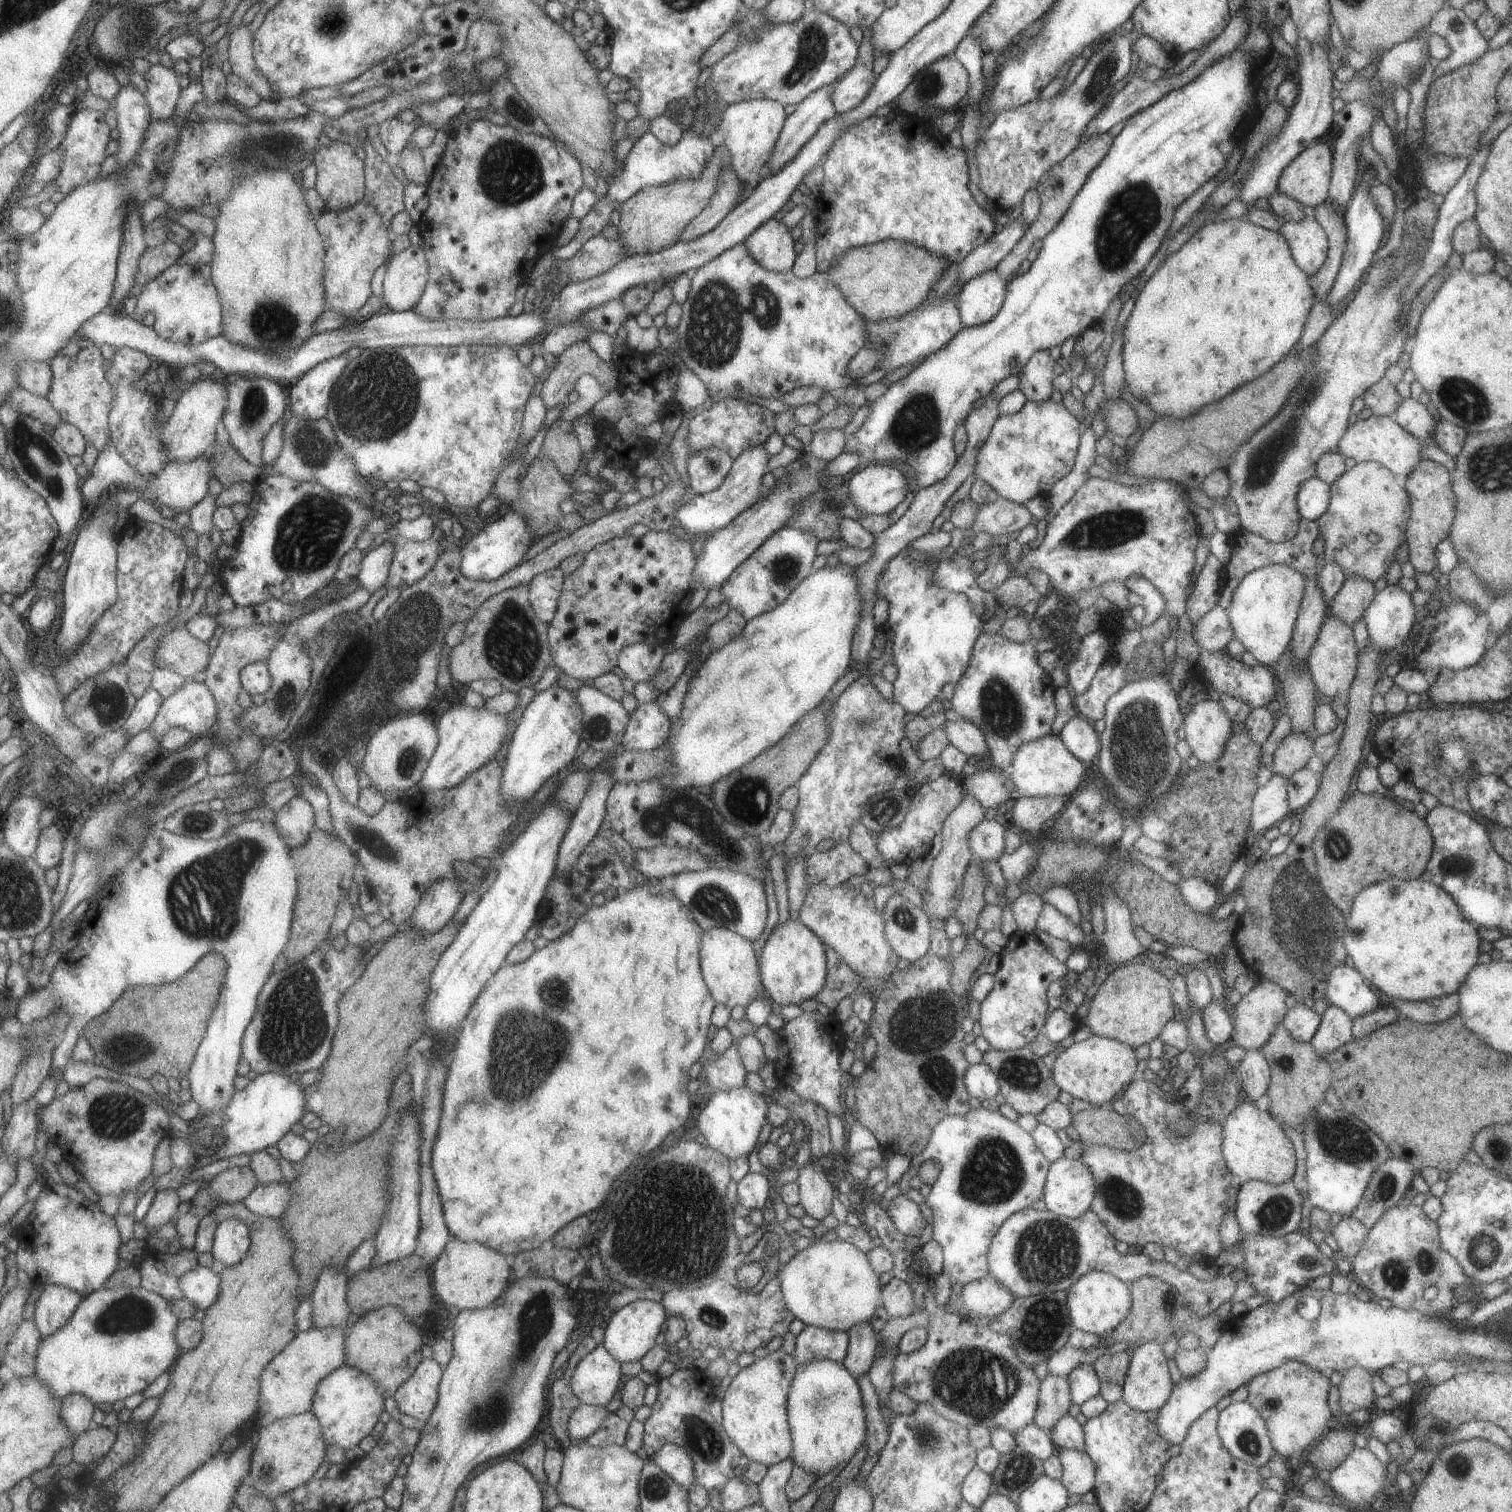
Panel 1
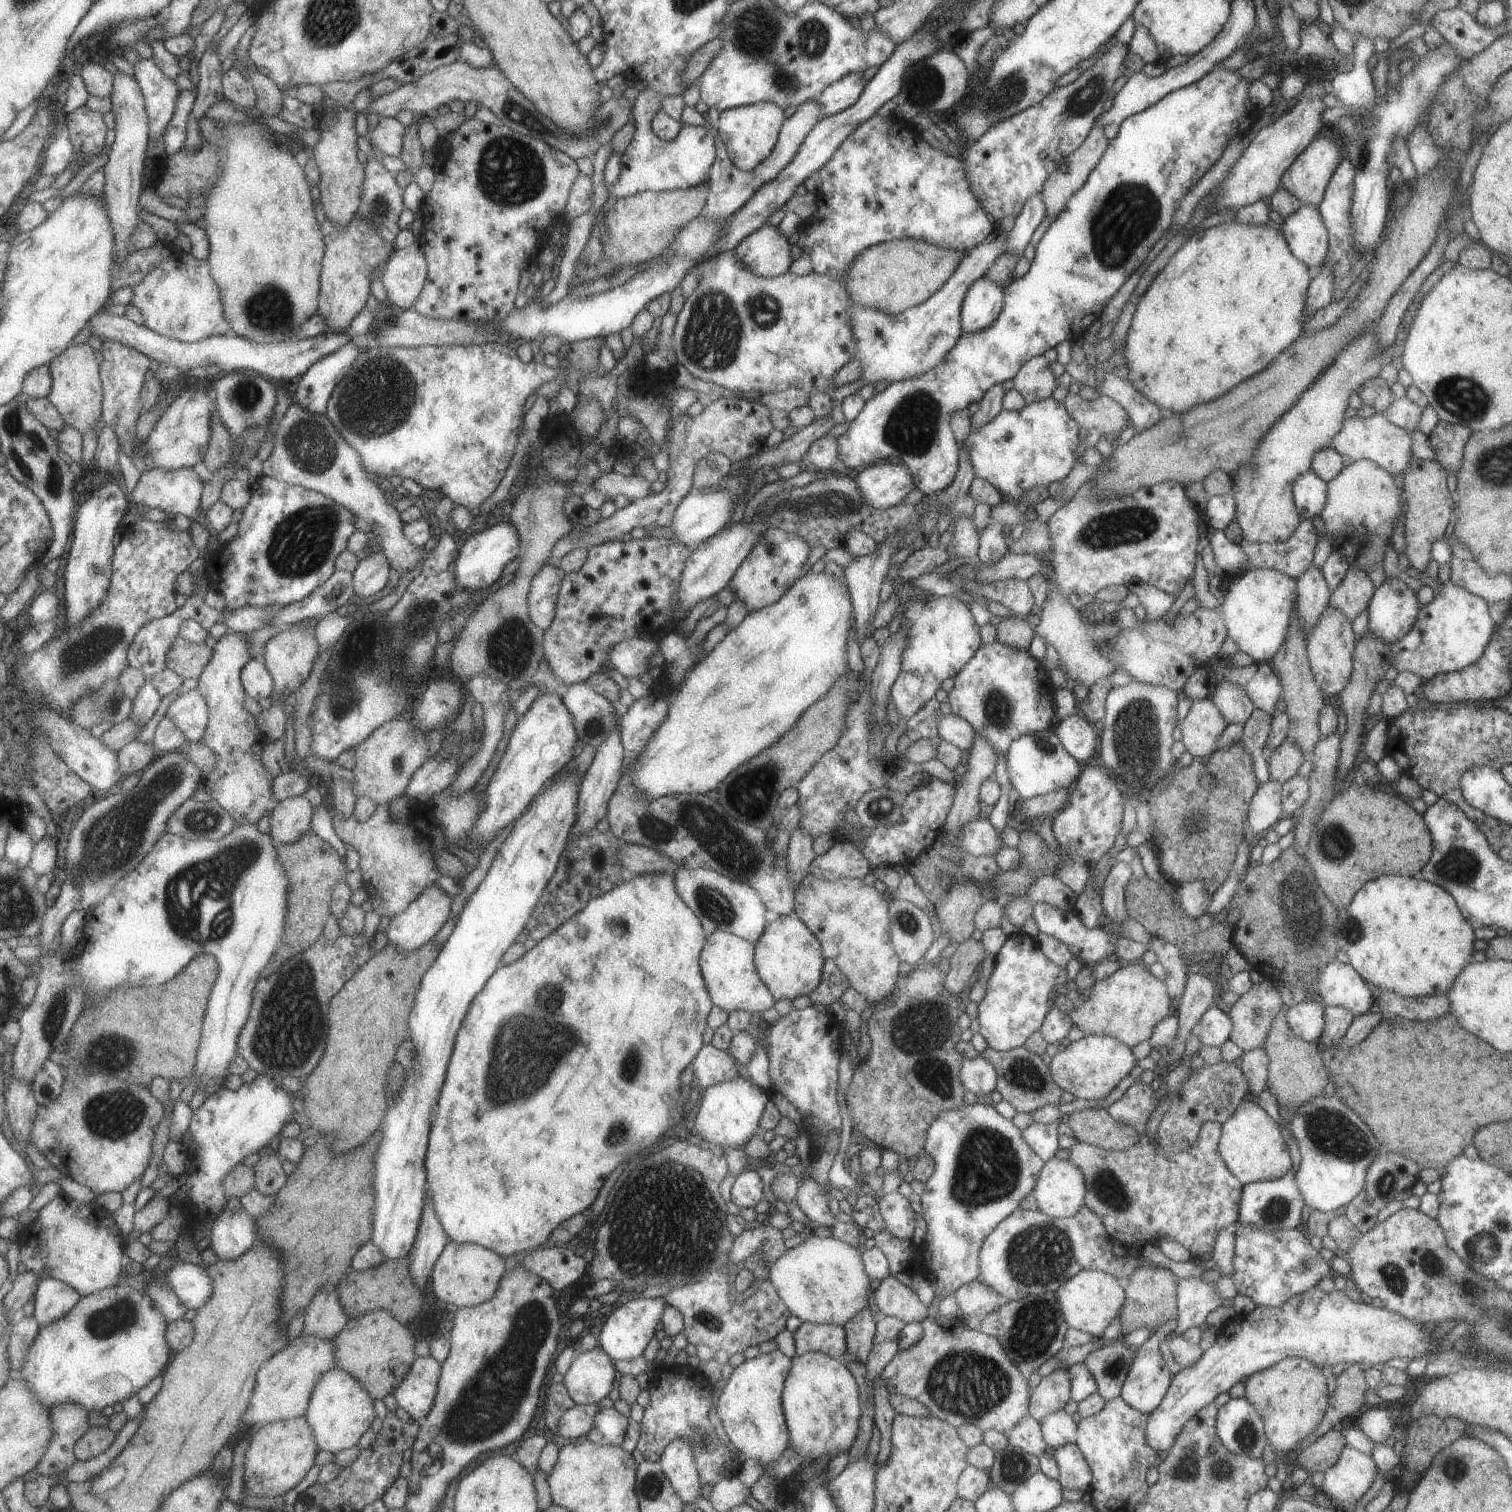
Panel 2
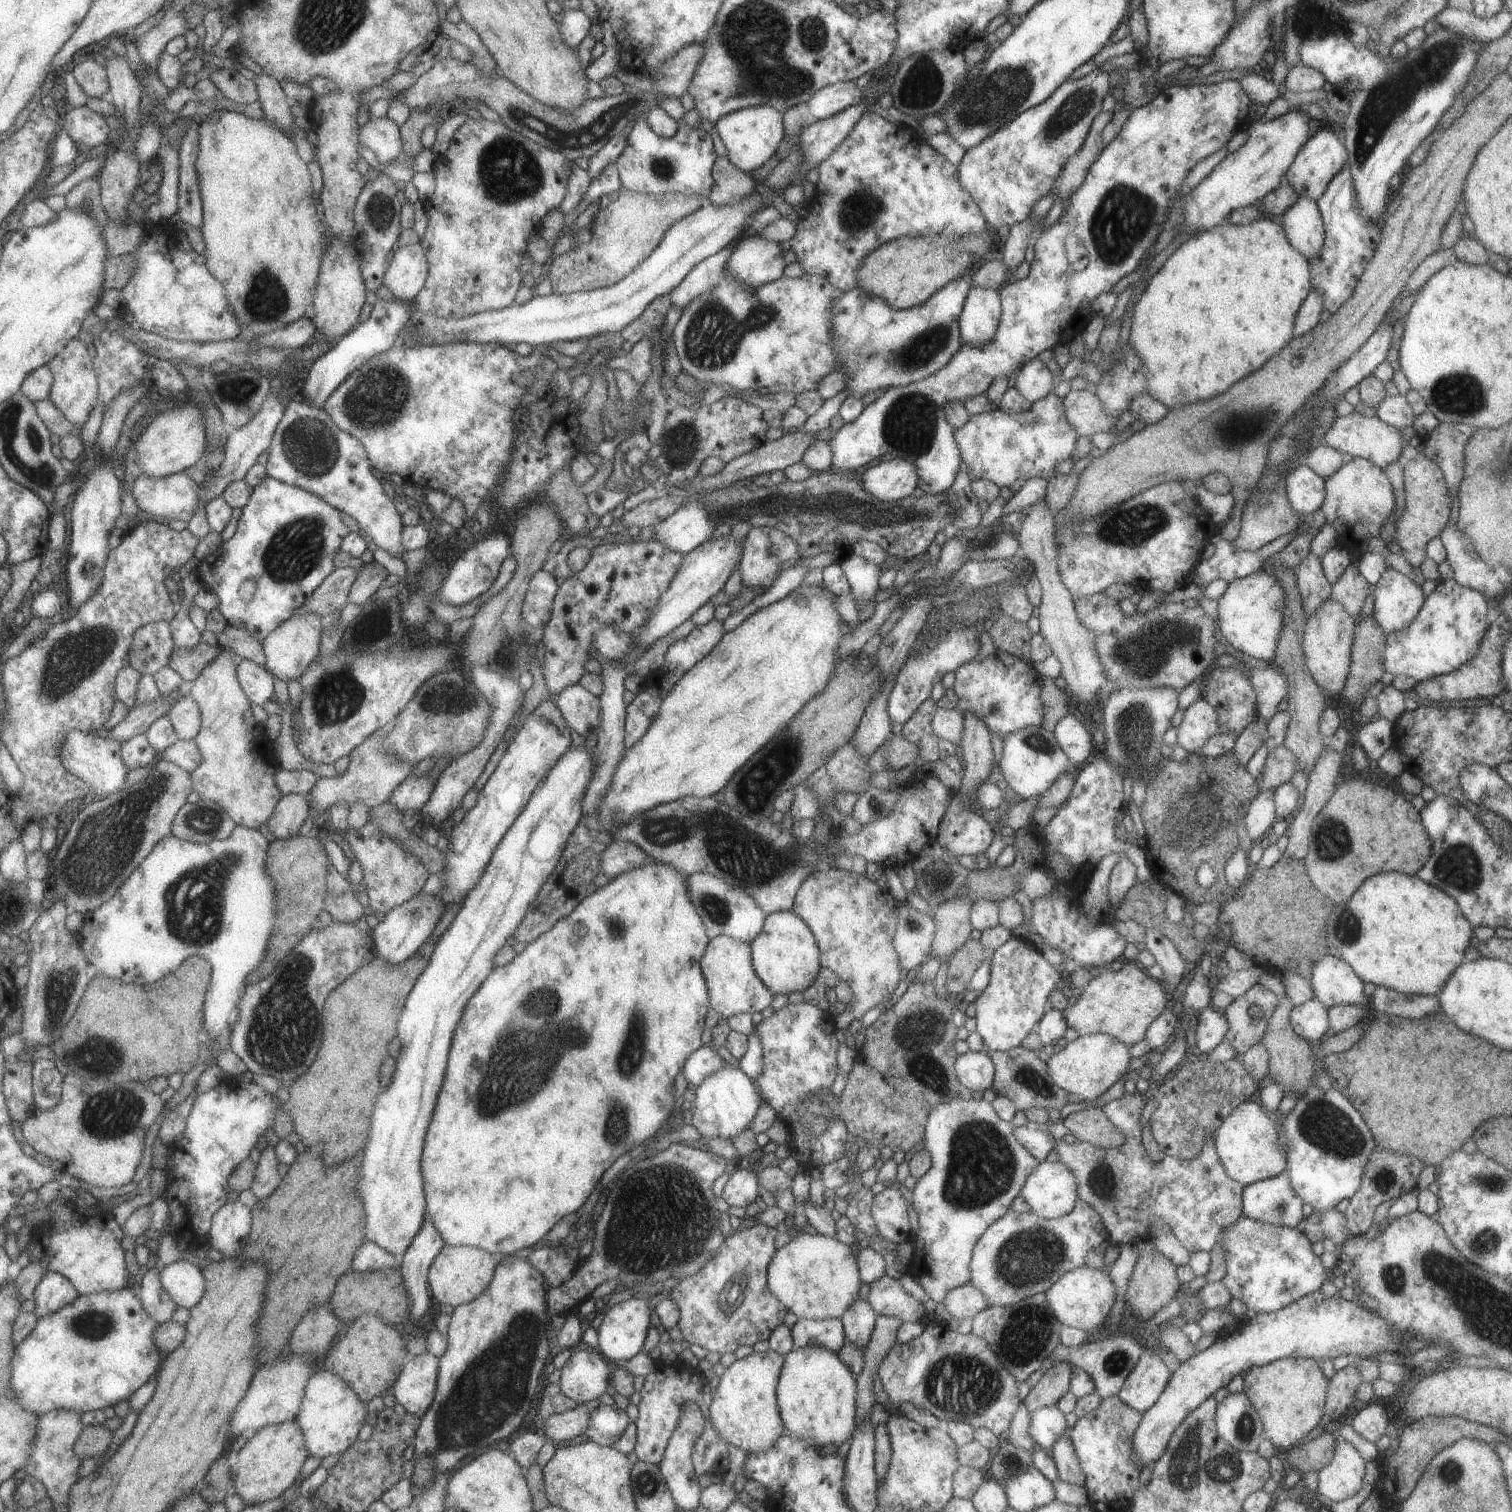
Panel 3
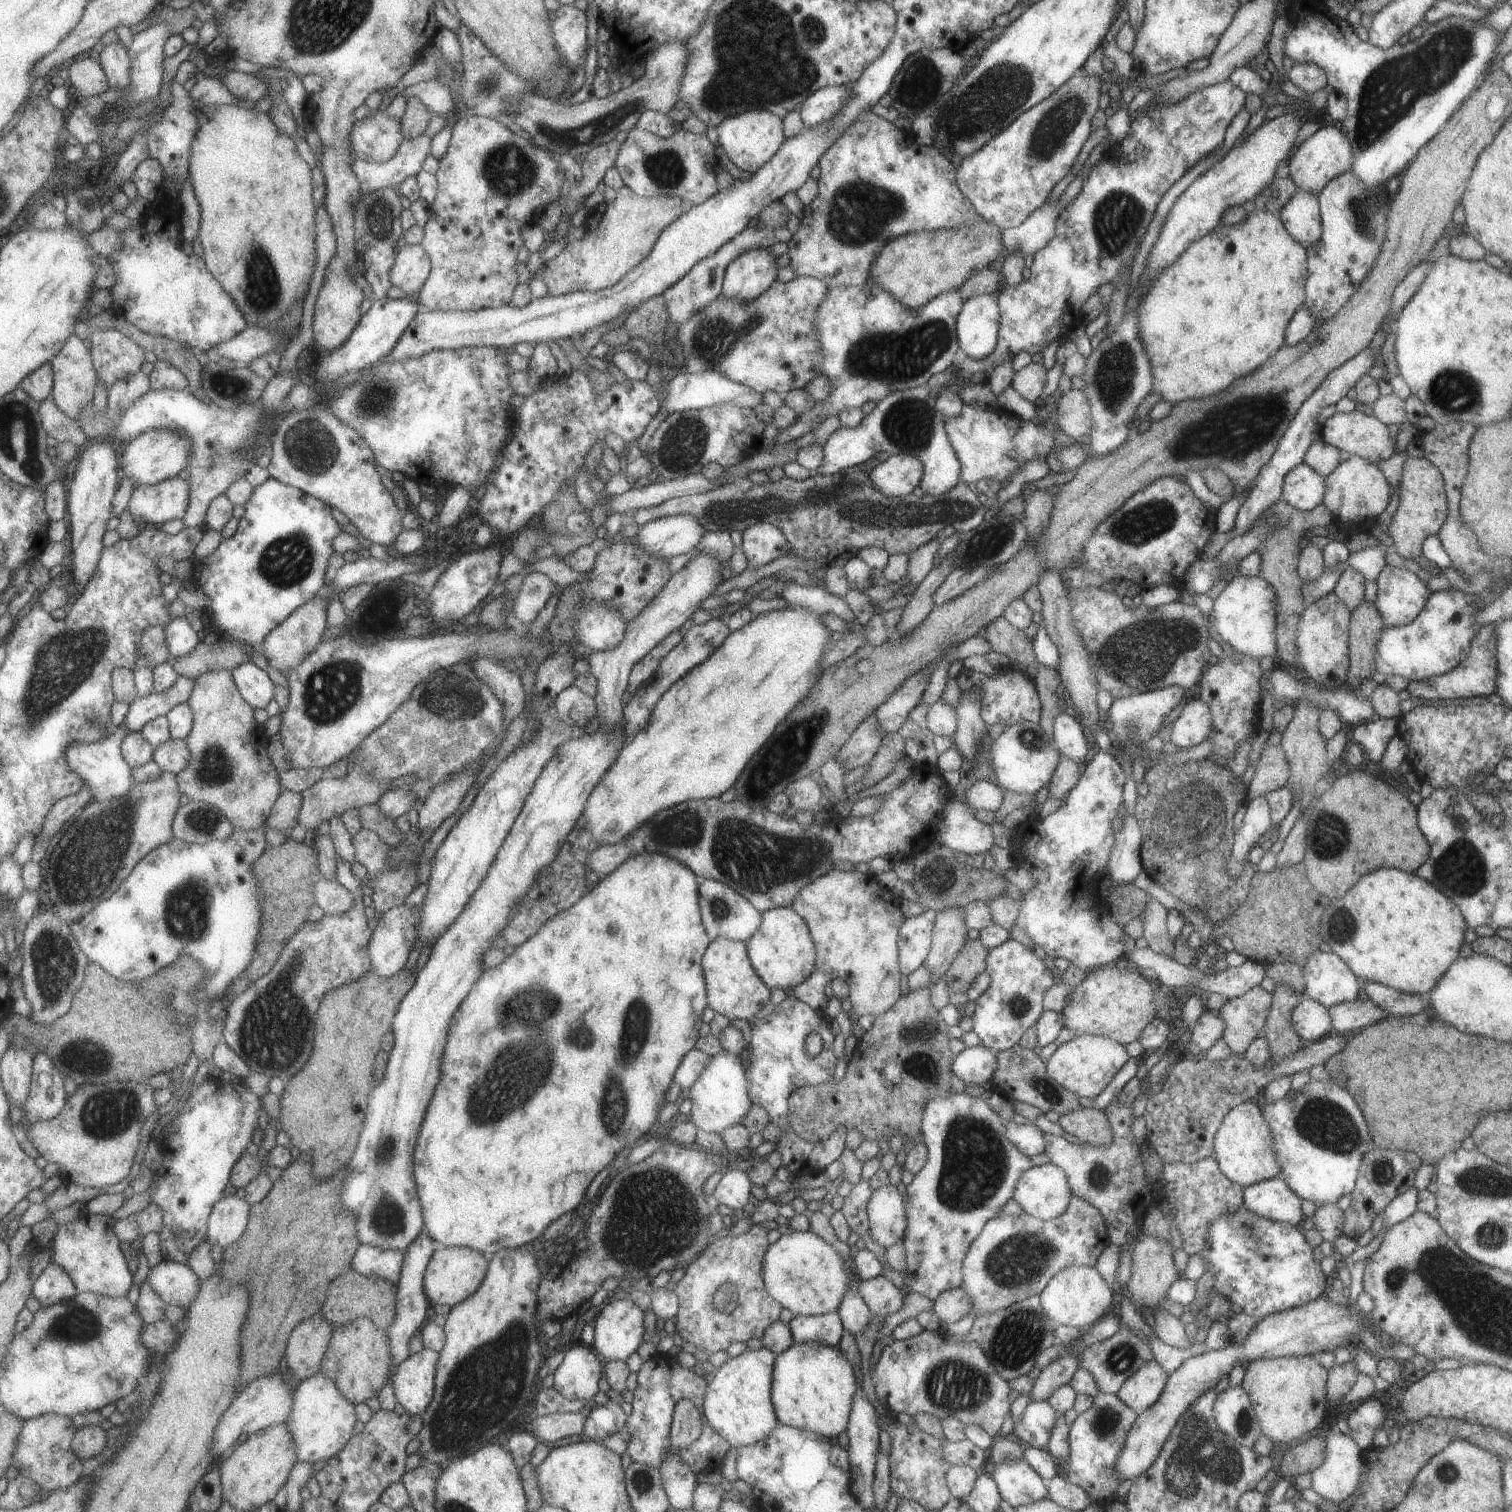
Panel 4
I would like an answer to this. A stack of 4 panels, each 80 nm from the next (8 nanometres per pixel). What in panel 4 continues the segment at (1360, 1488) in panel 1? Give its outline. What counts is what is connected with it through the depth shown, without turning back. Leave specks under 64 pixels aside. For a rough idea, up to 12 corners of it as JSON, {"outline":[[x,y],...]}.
{"outline":[[1333,1429],[1311,1488],[1333,1503],[1360,1483],[1362,1450]]}

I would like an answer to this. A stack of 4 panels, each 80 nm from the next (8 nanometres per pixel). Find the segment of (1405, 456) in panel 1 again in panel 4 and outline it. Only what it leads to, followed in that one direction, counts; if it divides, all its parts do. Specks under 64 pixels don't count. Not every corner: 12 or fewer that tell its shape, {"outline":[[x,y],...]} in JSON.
{"outline":[[1334,413],[1321,440],[1372,463],[1398,458],[1394,438],[1373,415]]}

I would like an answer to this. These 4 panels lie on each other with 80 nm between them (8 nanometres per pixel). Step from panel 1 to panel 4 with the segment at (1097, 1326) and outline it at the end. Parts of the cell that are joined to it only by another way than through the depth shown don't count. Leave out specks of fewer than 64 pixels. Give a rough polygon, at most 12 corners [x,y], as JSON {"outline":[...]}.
{"outline":[[1071,1265],[1039,1294],[1055,1324],[1085,1330],[1113,1294],[1095,1267]]}

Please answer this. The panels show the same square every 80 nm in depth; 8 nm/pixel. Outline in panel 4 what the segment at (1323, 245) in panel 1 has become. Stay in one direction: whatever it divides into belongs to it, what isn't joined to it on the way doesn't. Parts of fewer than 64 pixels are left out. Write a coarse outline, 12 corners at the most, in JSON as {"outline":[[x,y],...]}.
{"outline":[[1297,190],[1277,215],[1305,250],[1322,226],[1315,195]]}

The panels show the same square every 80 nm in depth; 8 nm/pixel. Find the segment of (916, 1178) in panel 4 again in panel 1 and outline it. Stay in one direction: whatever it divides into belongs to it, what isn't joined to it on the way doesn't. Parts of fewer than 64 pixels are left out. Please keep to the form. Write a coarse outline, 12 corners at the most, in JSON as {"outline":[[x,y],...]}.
{"outline":[[947,1115],[910,1158],[941,1273],[988,1274],[995,1232],[1041,1200],[1051,1163],[1015,1121]]}

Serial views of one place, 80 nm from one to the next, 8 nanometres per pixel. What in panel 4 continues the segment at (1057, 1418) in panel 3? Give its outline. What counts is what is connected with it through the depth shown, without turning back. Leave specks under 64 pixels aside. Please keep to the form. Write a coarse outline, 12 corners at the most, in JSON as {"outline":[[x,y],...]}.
{"outline":[[1047,1401],[1030,1402],[1012,1434],[1045,1449],[1056,1418]]}

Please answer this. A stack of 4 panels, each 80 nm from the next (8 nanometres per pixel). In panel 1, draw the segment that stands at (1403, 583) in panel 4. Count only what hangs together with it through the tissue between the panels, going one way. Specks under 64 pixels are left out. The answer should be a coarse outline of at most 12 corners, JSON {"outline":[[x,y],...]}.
{"outline":[[1397,584],[1373,595],[1362,617],[1371,646],[1400,649],[1415,620]]}

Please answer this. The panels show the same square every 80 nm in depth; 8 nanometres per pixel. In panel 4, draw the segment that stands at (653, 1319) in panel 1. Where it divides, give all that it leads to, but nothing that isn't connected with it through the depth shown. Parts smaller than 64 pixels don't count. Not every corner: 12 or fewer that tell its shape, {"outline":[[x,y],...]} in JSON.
{"outline":[[629,1298],[608,1302],[592,1347],[624,1361],[642,1343],[644,1312]]}

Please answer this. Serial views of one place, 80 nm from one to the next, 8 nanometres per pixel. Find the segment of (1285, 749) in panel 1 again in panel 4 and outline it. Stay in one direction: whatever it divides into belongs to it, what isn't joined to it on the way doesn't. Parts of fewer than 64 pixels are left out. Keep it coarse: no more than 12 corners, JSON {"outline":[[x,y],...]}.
{"outline":[[1279,745],[1261,752],[1246,792],[1265,796],[1290,775]]}

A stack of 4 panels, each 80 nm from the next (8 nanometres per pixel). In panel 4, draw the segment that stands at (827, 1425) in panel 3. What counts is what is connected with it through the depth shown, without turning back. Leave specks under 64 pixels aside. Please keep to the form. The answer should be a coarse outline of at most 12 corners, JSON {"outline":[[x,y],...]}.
{"outline":[[838,1347],[776,1355],[782,1425],[833,1440],[847,1428],[858,1373]]}

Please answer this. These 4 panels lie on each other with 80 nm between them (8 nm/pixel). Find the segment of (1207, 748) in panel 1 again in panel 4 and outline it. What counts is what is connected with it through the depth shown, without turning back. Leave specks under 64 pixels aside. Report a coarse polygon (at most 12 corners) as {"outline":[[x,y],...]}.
{"outline":[[1189,700],[1169,730],[1186,749],[1208,738],[1209,707]]}

